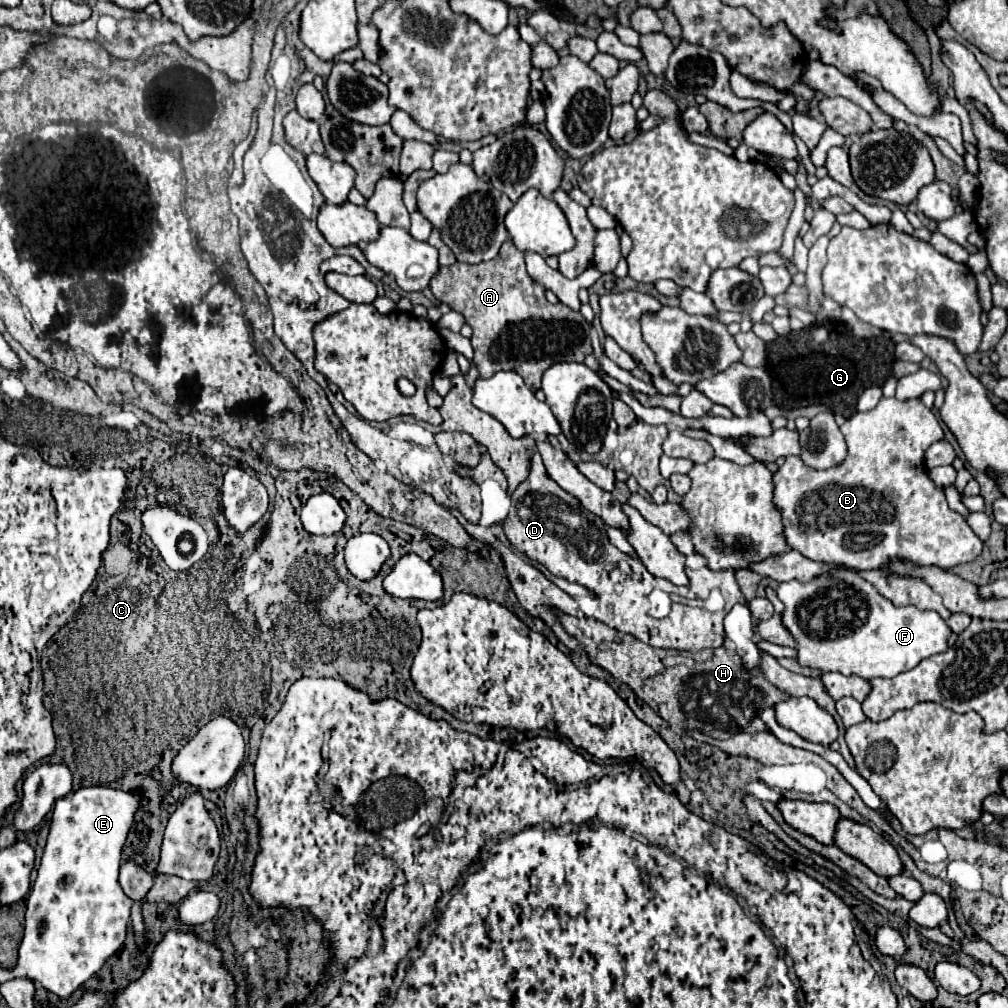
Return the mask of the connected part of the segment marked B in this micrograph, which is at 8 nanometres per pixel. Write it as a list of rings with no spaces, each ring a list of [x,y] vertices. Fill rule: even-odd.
[[[882,398],[876,408],[848,418],[840,430],[848,444],[848,456],[842,464],[828,470],[816,470],[806,466],[798,456],[788,456],[772,476],[772,502],[782,516],[784,538],[792,550],[798,550],[814,562],[842,564],[854,570],[874,570],[896,556],[914,560],[922,566],[950,570],[982,554],[984,542],[974,534],[964,516],[948,508],[944,490],[938,486],[914,486],[914,470],[918,468],[924,472],[926,450],[944,438],[940,422],[920,398]]]

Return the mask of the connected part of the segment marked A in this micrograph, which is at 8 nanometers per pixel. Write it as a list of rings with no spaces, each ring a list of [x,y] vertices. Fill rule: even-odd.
[[[510,238],[502,244],[494,260],[442,266],[430,282],[430,290],[438,302],[460,312],[466,324],[472,326],[472,362],[482,378],[490,378],[500,370],[514,370],[536,392],[540,390],[542,372],[554,364],[554,360],[584,362],[584,356],[592,352],[588,336],[590,324],[580,312],[546,300],[544,286],[528,276],[524,252],[520,252]],[[528,320],[532,320],[532,324],[524,324]]]

